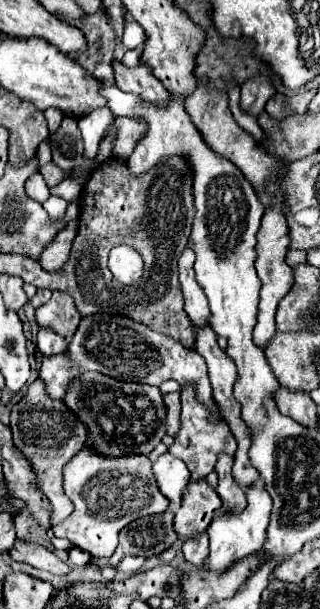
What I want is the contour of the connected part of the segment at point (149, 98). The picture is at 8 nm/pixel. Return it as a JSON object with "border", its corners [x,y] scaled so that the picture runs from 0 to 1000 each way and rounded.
{"border":[[[356,102],[356,128],[375,148],[438,158],[438,164],[488,171],[513,177],[525,171],[525,151],[506,144],[506,138],[469,122],[463,108],[431,105],[425,112],[394,112],[375,102]]]}

